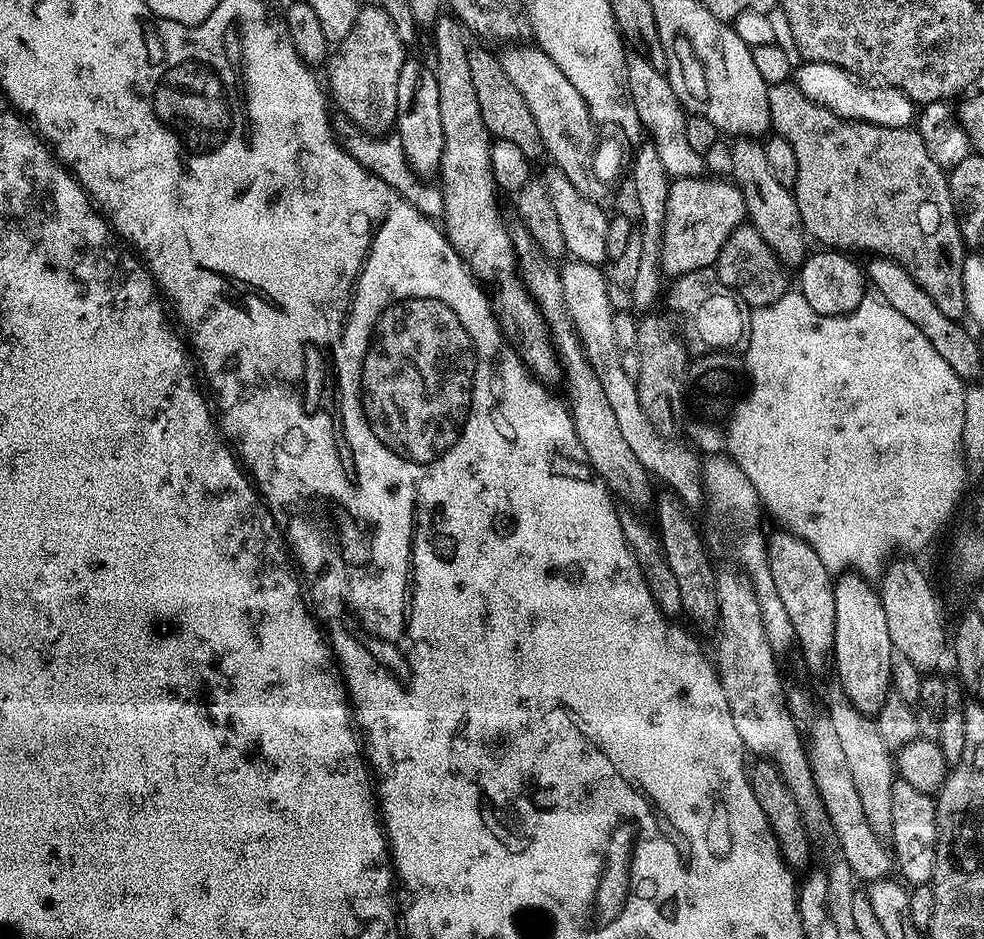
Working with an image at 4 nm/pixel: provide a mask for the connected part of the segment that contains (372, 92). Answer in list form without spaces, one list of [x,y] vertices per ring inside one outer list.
[[[365,7],[361,11],[359,19],[356,20],[354,30],[346,37],[345,40],[339,41],[340,48],[331,53],[328,64],[327,85],[330,87],[331,97],[334,104],[341,108],[343,115],[349,120],[353,120],[359,128],[367,132],[377,134],[385,133],[391,129],[396,122],[396,107],[398,106],[398,74],[402,72],[402,66],[406,59],[405,41],[400,39],[396,28],[392,25],[387,13],[377,10],[375,7]]]

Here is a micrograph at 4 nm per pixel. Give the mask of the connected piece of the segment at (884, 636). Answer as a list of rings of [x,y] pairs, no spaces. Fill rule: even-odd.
[[[855,570],[845,571],[834,580],[834,636],[831,655],[836,655],[835,679],[846,690],[846,696],[854,706],[865,714],[876,714],[884,699],[890,693],[892,683],[892,643],[890,629],[886,626],[886,610],[882,610],[880,593],[871,579],[865,578]]]

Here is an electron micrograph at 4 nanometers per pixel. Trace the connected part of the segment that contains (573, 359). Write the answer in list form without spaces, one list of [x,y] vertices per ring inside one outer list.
[[[517,226],[515,229],[513,227],[510,237],[516,251],[520,282],[536,304],[543,325],[547,328],[548,337],[552,340],[552,349],[556,351],[556,362],[560,365],[560,376],[562,381],[564,380],[565,393],[563,392],[563,395],[566,397],[568,410],[572,414],[578,442],[582,442],[583,459],[591,464],[596,475],[617,497],[648,495],[651,497],[654,488],[648,485],[650,483],[648,472],[642,466],[642,462],[634,458],[634,450],[626,446],[626,438],[622,438],[622,430],[618,430],[614,410],[606,399],[606,393],[602,391],[602,382],[598,382],[598,374],[594,374],[594,366],[590,366],[584,347],[580,345],[580,336],[572,324],[572,318],[562,294],[560,268],[536,245],[527,228]]]

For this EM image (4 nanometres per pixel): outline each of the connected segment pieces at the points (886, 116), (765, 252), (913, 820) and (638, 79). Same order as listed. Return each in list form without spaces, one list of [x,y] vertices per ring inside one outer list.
[[[810,60],[797,63],[794,83],[806,98],[810,98],[810,102],[818,102],[818,106],[826,106],[826,110],[847,120],[877,124],[883,128],[907,128],[918,116],[917,105],[902,90],[863,83],[830,62]]]
[[[750,226],[736,228],[734,234],[722,246],[714,265],[722,286],[729,288],[749,309],[765,308],[784,300],[788,292],[786,266],[776,257],[774,250],[762,242],[762,234]]]
[[[896,778],[892,781],[890,790],[890,822],[892,823],[892,834],[890,837],[890,848],[894,853],[894,868],[899,879],[905,885],[915,886],[917,884],[931,884],[934,874],[934,862],[936,861],[936,802],[929,793],[922,790],[914,790],[910,782]]]
[[[629,55],[628,89],[634,102],[634,110],[638,110],[641,129],[652,134],[650,142],[661,155],[662,166],[666,166],[669,177],[681,180],[705,175],[704,157],[698,150],[690,147],[690,141],[686,138],[688,116],[678,102],[678,94],[674,94],[667,75],[654,70],[654,66],[650,66],[650,62],[646,62],[641,56]]]

